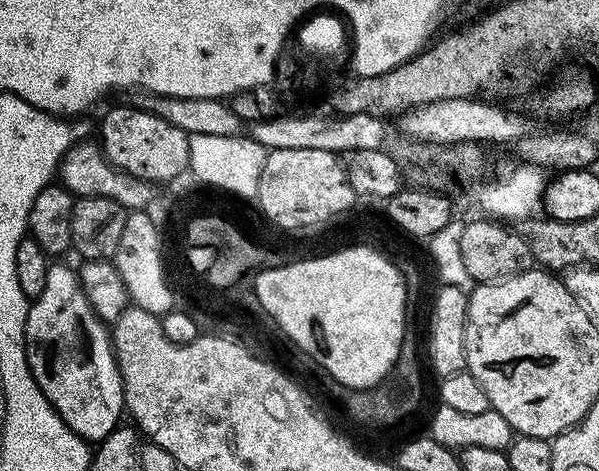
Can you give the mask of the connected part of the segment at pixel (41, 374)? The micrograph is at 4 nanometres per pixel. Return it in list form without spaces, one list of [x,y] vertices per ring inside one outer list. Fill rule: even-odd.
[[[50,266],[43,293],[29,304],[25,344],[31,373],[57,415],[81,439],[100,444],[122,422],[123,381],[113,355],[110,328],[91,309],[74,268]]]

